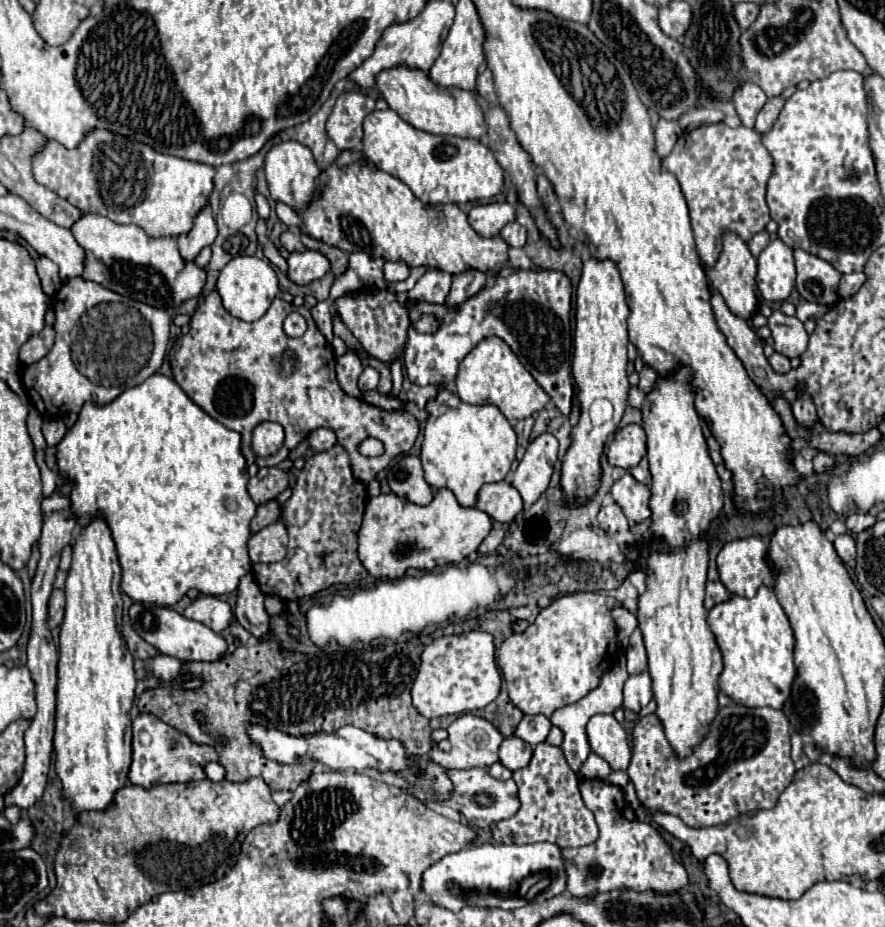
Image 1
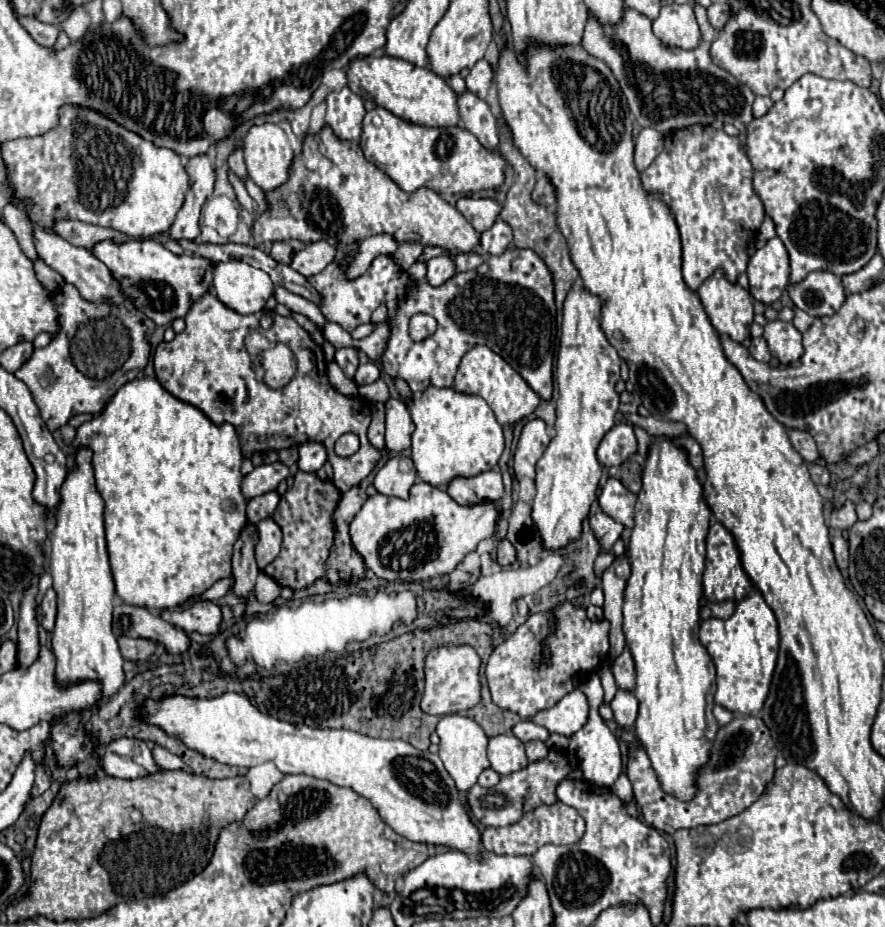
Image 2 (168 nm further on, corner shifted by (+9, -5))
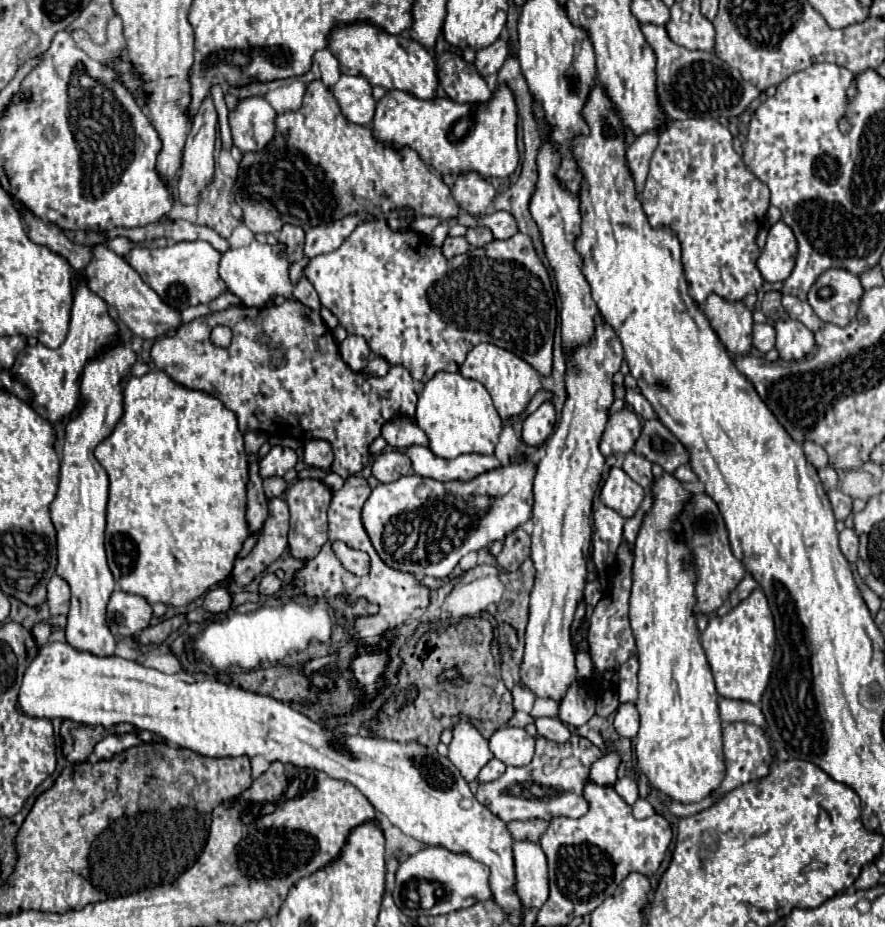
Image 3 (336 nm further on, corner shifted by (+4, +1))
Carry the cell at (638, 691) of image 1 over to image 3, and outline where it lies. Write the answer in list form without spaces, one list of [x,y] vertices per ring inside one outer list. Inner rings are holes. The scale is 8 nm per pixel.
[[[625,702],[617,708],[617,712],[615,712],[615,730],[619,732],[619,736],[625,736],[625,738],[635,738],[637,736],[639,712],[637,712],[635,704]]]

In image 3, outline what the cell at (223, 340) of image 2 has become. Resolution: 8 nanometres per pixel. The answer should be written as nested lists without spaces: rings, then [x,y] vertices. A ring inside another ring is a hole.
[[[285,300],[285,304],[271,308],[247,308],[243,304],[229,306],[225,310],[195,318],[193,322],[183,324],[175,336],[159,338],[151,348],[151,358],[157,368],[171,376],[177,384],[219,398],[229,410],[237,414],[239,430],[243,434],[263,432],[271,436],[293,436],[299,442],[313,438],[327,440],[333,446],[335,454],[331,470],[343,480],[355,476],[369,464],[369,446],[381,434],[381,426],[403,412],[414,417],[418,401],[419,382],[413,380],[409,370],[403,366],[391,366],[389,374],[383,378],[369,376],[367,372],[351,372],[349,366],[345,366],[341,360],[339,346],[319,312],[309,310],[297,300]],[[215,326],[231,328],[233,340],[227,348],[219,348],[209,340],[209,334]],[[259,332],[265,332],[271,344],[257,344]],[[269,346],[281,346],[285,350],[285,364],[281,368],[271,366]]]

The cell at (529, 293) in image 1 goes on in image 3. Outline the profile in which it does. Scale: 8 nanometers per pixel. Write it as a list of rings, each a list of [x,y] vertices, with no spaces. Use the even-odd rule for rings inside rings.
[[[369,220],[369,222],[361,222],[353,234],[341,244],[341,248],[337,248],[335,252],[331,254],[323,254],[323,256],[317,256],[313,258],[305,270],[303,270],[303,276],[313,284],[313,288],[317,290],[319,294],[319,300],[321,304],[331,310],[331,314],[339,320],[339,326],[343,326],[349,334],[357,334],[357,336],[363,336],[371,350],[385,358],[389,364],[401,364],[405,366],[411,376],[419,382],[429,382],[437,372],[459,372],[459,368],[463,366],[465,362],[465,356],[469,354],[469,350],[479,344],[479,342],[489,342],[489,344],[495,344],[495,346],[501,346],[509,352],[513,352],[515,356],[523,358],[527,364],[531,364],[541,376],[551,376],[551,368],[553,368],[553,336],[555,336],[555,320],[557,320],[557,308],[555,308],[555,294],[553,294],[553,288],[551,288],[551,278],[549,278],[549,272],[547,268],[543,266],[543,262],[539,260],[535,248],[533,248],[533,242],[527,234],[521,234],[517,232],[513,238],[509,240],[493,240],[489,246],[483,246],[483,248],[469,248],[469,252],[457,256],[457,258],[451,258],[447,262],[447,258],[441,254],[441,248],[433,248],[429,242],[425,242],[427,238],[421,236],[421,234],[415,234],[411,230],[407,232],[393,232],[385,220]]]

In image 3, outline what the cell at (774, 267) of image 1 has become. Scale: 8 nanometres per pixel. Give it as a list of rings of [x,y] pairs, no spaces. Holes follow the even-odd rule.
[[[779,220],[771,226],[766,244],[757,260],[757,268],[765,282],[783,282],[789,278],[795,266],[797,242],[789,226]]]

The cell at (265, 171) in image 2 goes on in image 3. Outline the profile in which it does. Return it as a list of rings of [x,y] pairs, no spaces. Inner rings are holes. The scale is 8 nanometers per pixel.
[[[245,98],[237,104],[237,110],[229,114],[233,142],[241,152],[263,152],[267,144],[275,138],[275,120],[277,112],[265,98]]]

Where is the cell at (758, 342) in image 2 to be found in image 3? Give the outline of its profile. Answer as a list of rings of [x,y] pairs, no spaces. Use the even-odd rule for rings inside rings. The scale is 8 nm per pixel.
[[[753,324],[753,346],[767,354],[775,346],[775,328],[771,324]]]

